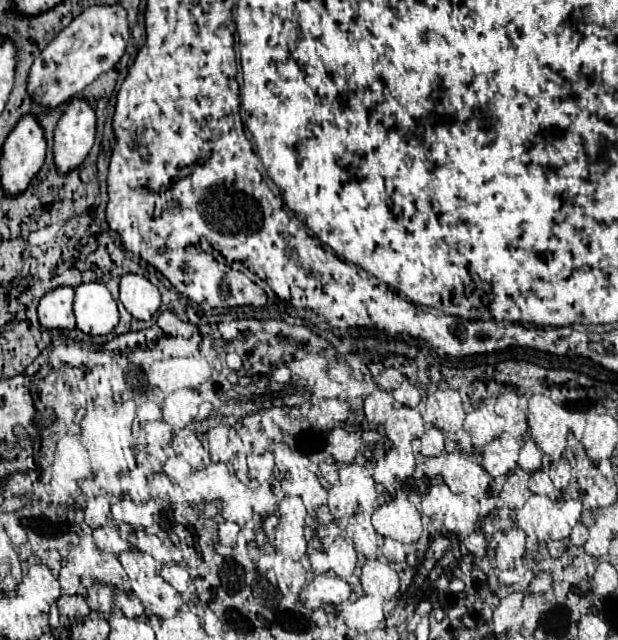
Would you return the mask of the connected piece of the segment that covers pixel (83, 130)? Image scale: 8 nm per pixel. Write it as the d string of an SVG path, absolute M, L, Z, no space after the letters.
M73 98L59 118L55 130L55 166L69 172L79 168L95 142L97 116L87 98Z

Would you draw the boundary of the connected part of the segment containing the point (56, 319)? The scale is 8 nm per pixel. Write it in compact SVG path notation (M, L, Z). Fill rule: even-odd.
M59 286L47 292L39 302L39 322L45 328L75 328L75 314L73 314L73 288Z

